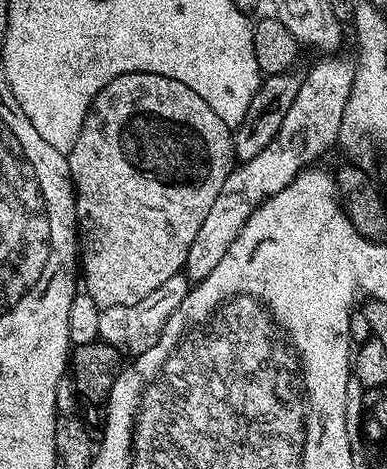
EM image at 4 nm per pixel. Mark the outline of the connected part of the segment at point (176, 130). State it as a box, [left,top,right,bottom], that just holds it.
[66,73,235,310]

